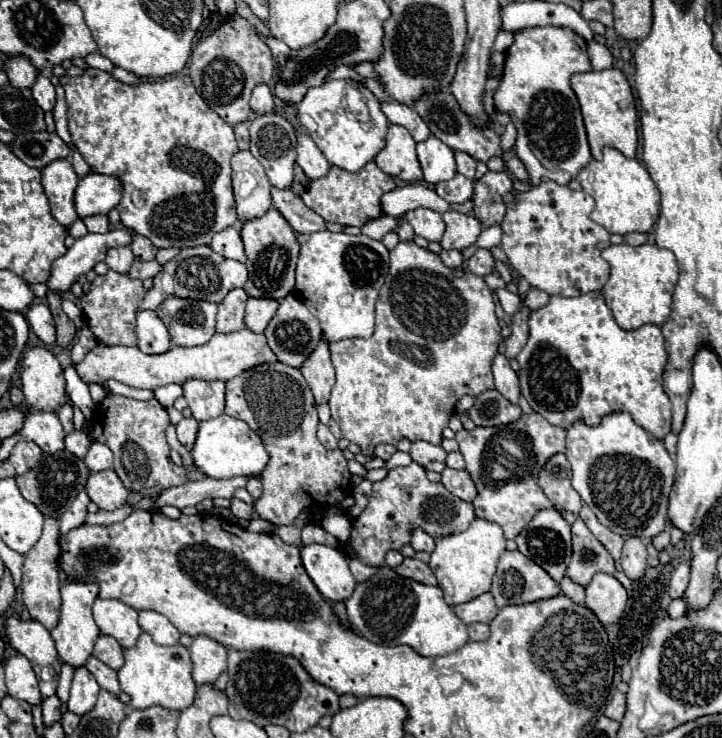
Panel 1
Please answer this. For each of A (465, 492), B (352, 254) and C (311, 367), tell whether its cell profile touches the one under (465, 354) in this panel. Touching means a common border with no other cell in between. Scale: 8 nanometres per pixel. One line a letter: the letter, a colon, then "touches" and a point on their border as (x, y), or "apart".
A: apart
B: touches (375, 309)
C: touches (334, 371)

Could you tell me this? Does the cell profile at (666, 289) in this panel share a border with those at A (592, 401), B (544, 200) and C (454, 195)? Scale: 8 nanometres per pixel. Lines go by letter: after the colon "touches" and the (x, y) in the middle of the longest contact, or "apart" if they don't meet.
A: touches (616, 321)
B: touches (608, 264)
C: apart

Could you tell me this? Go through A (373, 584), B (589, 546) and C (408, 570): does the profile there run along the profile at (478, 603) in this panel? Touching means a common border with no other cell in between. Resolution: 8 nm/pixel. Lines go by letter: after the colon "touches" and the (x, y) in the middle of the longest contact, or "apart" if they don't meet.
A: touches (458, 617)
B: apart
C: apart

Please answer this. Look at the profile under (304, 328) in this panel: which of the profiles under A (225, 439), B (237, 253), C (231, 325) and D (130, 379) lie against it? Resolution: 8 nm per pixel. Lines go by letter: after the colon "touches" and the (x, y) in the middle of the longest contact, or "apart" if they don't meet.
A: apart
B: apart
C: apart
D: touches (269, 347)

